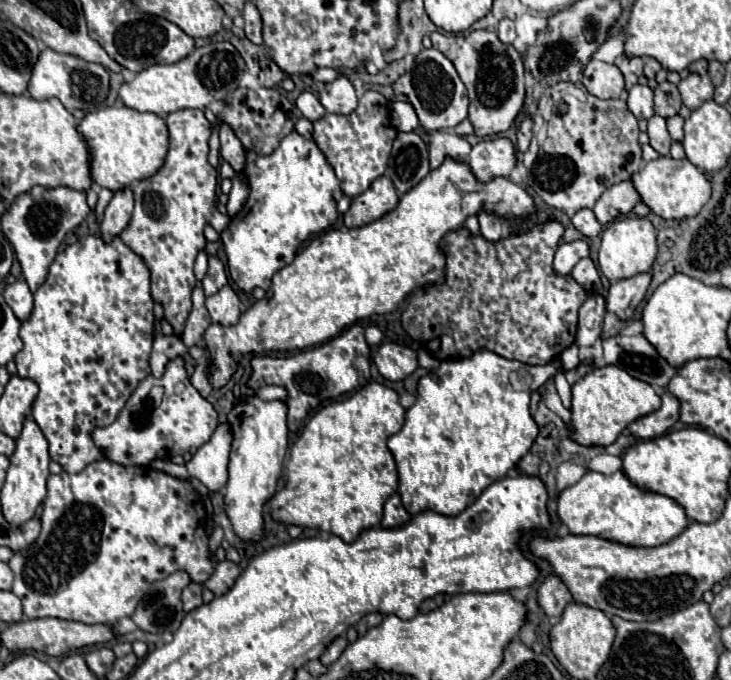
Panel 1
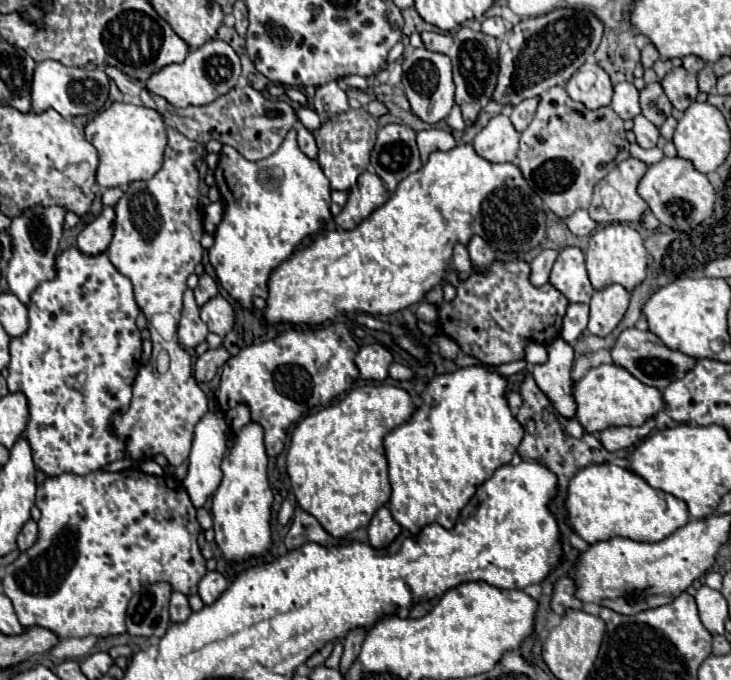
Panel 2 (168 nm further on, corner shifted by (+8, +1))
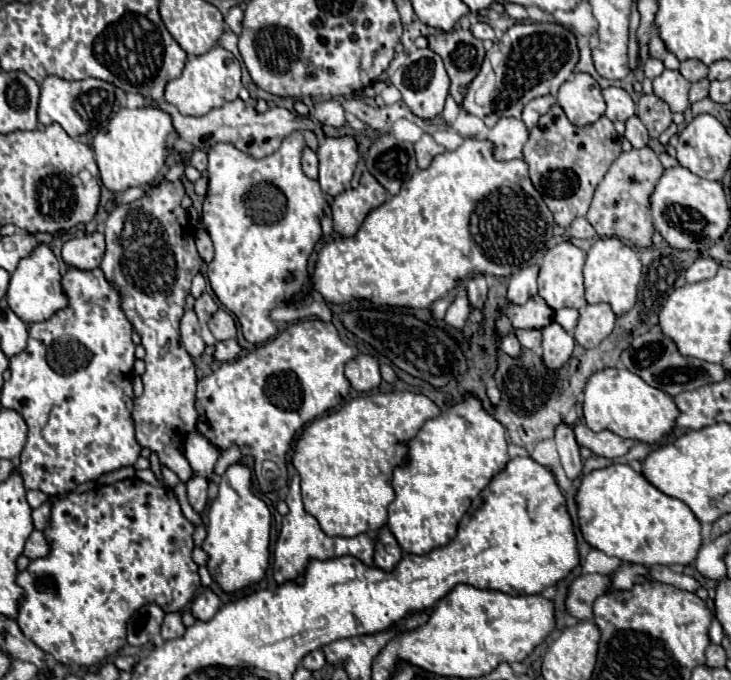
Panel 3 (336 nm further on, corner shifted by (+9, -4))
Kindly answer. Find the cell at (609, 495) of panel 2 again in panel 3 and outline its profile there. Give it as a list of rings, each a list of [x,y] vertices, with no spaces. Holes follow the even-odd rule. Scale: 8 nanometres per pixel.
[[[610,465],[588,473],[576,493],[578,525],[594,549],[624,563],[688,565],[702,545],[700,521],[680,499],[668,497],[628,465]]]

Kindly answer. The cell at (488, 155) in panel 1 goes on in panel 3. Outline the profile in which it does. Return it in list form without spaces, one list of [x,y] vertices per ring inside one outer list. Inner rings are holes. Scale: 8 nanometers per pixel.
[[[500,119],[488,133],[488,141],[494,147],[494,157],[502,161],[520,159],[526,139],[528,131],[520,119]]]

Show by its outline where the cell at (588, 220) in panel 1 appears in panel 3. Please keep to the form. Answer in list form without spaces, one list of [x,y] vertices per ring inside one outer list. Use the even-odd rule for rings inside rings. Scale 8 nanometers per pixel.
[[[578,217],[572,221],[570,225],[570,235],[572,237],[578,237],[578,239],[594,239],[596,237],[596,231],[594,227],[586,221],[586,217]]]

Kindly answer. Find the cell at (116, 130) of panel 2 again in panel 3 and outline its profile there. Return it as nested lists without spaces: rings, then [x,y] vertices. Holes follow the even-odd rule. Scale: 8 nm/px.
[[[122,107],[108,121],[108,125],[96,133],[92,143],[104,187],[112,193],[118,193],[126,191],[128,187],[146,187],[148,183],[152,183],[158,177],[158,173],[162,173],[166,155],[170,153],[170,147],[174,147],[176,137],[178,135],[172,127],[172,119],[162,109]]]

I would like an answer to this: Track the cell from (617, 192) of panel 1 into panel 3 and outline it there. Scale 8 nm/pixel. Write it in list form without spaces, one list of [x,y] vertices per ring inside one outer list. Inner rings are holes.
[[[650,147],[632,149],[630,153],[622,153],[608,169],[600,185],[596,187],[590,211],[586,219],[596,229],[600,237],[618,237],[628,239],[638,247],[652,245],[652,217],[650,217],[650,203],[648,197],[654,191],[656,181],[660,179],[664,167],[658,161],[658,155]]]

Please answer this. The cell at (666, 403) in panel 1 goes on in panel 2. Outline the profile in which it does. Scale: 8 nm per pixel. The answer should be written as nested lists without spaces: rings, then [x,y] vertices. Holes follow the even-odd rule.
[[[647,420],[647,424],[631,428],[631,426],[621,426],[621,428],[607,428],[599,434],[599,440],[603,444],[605,450],[609,452],[617,452],[623,448],[631,448],[635,446],[639,440],[647,438],[647,434],[651,432],[651,428],[655,426],[655,420]]]

